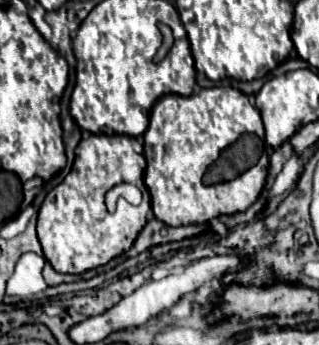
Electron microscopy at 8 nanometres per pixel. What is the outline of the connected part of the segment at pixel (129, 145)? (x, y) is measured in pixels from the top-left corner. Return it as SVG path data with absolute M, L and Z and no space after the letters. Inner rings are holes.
M87 135L79 141L75 149L75 161L71 173L47 193L37 215L37 236L45 259L59 273L83 273L99 265L109 263L113 257L129 251L135 237L147 223L147 213L151 211L149 193L143 183L145 157L143 145L137 138L128 135ZM131 183L137 185L143 193L141 207L131 205L124 198L119 198L113 219L105 209L105 193L119 185Z

